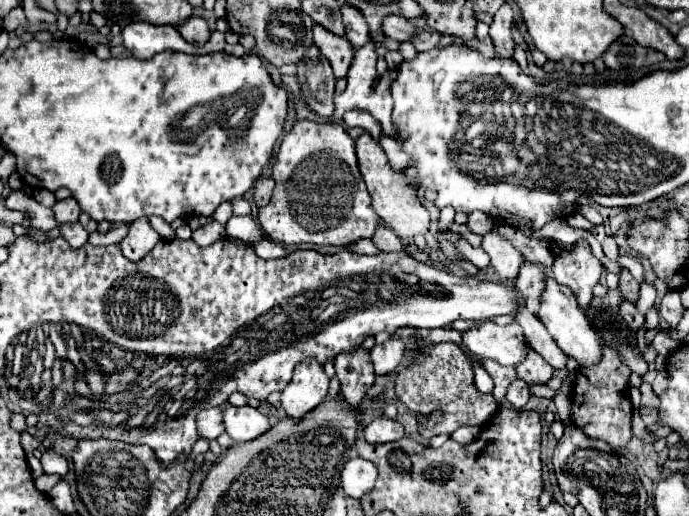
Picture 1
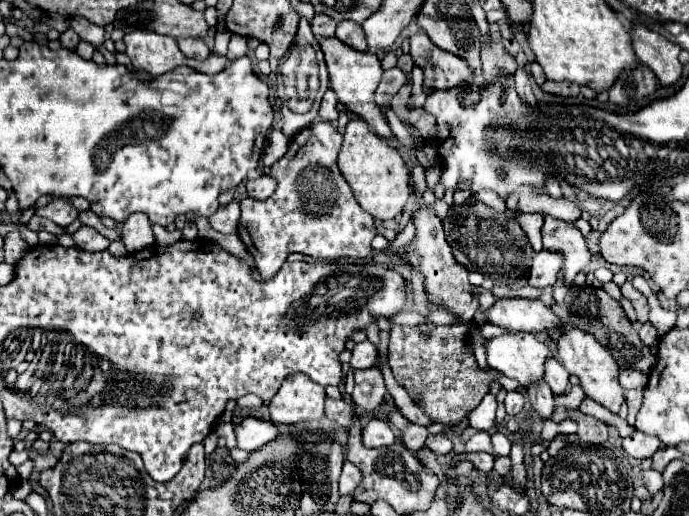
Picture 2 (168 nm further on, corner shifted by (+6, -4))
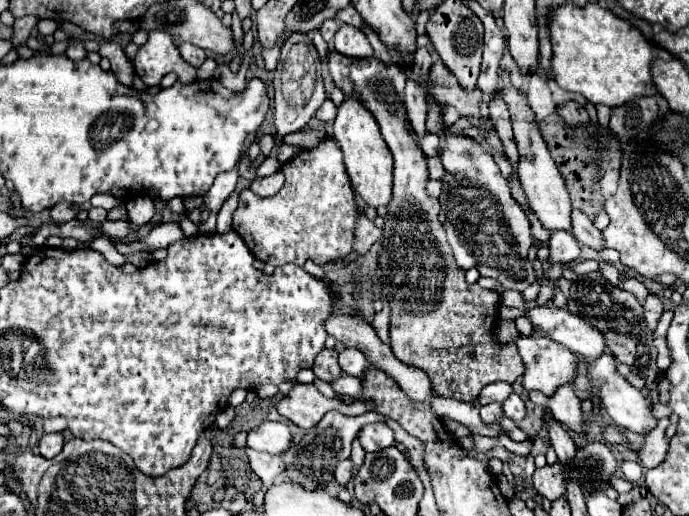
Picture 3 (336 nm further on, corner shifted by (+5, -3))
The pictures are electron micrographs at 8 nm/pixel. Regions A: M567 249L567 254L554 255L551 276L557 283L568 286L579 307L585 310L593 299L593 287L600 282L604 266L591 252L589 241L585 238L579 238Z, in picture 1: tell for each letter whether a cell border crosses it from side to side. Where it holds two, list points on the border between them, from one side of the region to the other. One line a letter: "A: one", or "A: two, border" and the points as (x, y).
A: one

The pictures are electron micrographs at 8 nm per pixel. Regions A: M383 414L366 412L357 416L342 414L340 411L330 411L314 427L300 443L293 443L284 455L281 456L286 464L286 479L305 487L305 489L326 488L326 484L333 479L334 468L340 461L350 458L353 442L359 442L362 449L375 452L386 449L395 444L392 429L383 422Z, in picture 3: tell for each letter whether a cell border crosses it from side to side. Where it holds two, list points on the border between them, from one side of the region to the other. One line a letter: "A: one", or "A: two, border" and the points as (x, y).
A: two, border (382, 422), (375, 421), (366, 424), (357, 433), (356, 440)

